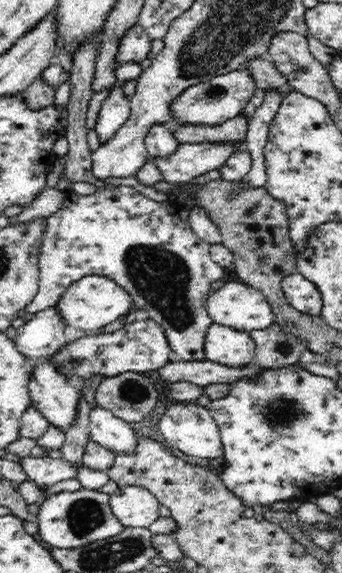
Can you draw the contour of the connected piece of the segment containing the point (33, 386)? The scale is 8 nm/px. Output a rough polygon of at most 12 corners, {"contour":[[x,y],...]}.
{"contour":[[50,358],[29,381],[32,406],[56,428],[72,427],[80,392]]}

